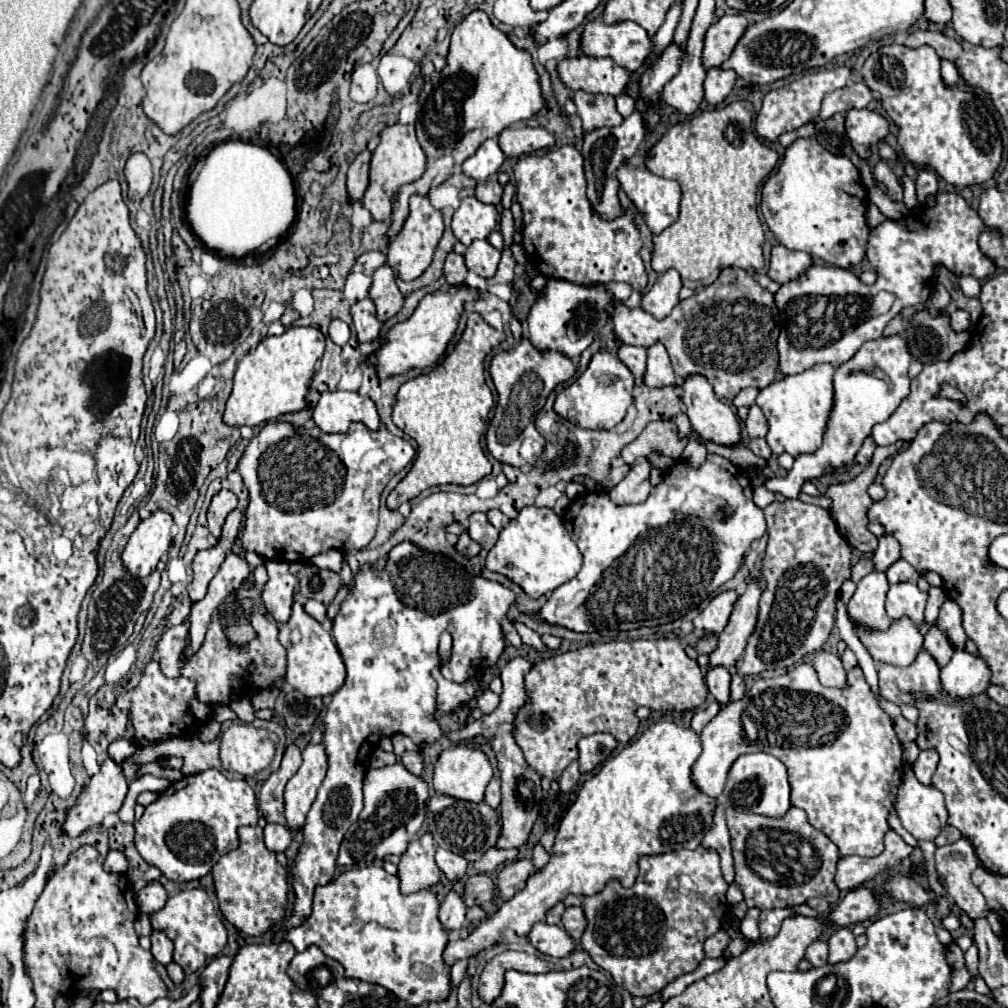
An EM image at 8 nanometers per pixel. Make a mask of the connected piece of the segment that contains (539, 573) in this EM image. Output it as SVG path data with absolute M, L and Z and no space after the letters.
M523 507L519 515L499 533L497 543L485 559L489 571L501 573L519 585L527 597L541 597L573 579L583 563L583 555L569 537L563 521L547 507Z

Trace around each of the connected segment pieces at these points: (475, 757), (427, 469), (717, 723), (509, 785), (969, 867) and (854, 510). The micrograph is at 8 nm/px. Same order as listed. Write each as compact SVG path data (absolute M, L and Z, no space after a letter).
M459 743L455 747L445 749L437 763L435 763L435 777L433 777L433 785L435 791L457 797L457 799L465 799L465 801L483 801L485 795L485 787L493 777L493 767L489 763L489 757L485 755L483 749L479 747L471 747L467 743Z
M471 313L463 337L443 363L429 375L409 379L399 389L393 407L393 423L417 441L419 455L411 471L389 493L389 509L397 509L401 503L411 501L433 485L473 485L491 473L491 463L481 447L481 435L487 427L485 421L493 407L493 395L485 383L485 357L503 341L505 333L487 325L479 313Z
M801 663L785 675L771 679L757 679L741 701L731 701L709 721L701 731L701 755L691 769L693 785L711 799L719 799L727 781L727 773L733 761L745 753L765 751L783 761L789 771L791 803L801 807L809 815L809 823L823 831L837 847L843 857L861 855L875 857L883 851L883 837L891 829L887 823L889 813L895 807L897 785L901 783L901 743L893 731L889 715L875 701L861 667L849 671L849 689L829 689L815 677L813 665Z
M525 657L511 659L501 671L503 693L501 693L499 707L493 713L483 715L481 719L469 721L465 727L461 727L459 731L451 733L451 741L453 743L465 741L465 739L473 739L473 737L483 737L483 739L487 739L487 743L495 751L495 757L497 757L497 763L499 763L499 771L501 771L501 781L503 781L501 783L501 819L503 819L503 829L501 829L501 837L497 841L497 847L521 847L527 841L529 833L531 833L531 827L533 827L533 823L537 819L539 803L541 803L541 775L533 767L529 767L521 747L517 745L517 741L513 737L517 711L529 699L527 697L527 689L525 689L525 675L529 671L531 671L531 663Z
M961 837L959 841L939 847L935 851L937 873L945 879L947 893L955 899L957 907L963 909L971 919L987 915L987 903L981 891L971 883L971 871L979 865L975 849L969 839Z
M895 443L895 445L889 445L889 447L877 447L875 453L873 453L871 465L867 465L855 479L851 479L851 481L847 481L847 483L835 483L835 485L831 485L831 487L827 489L827 493L825 493L825 495L831 497L831 501L833 501L833 505L831 505L831 515L835 515L835 521L837 521L839 531L845 535L845 539L849 541L851 547L855 547L855 549L859 549L859 551L863 551L863 553L873 553L875 547L877 547L877 537L867 529L867 523L869 523L869 521L867 521L867 511L869 511L869 507L873 505L871 497L867 495L867 487L873 483L879 465L881 465L887 457L891 457L891 455L895 455L895 453L899 453L899 451L901 451L901 443Z

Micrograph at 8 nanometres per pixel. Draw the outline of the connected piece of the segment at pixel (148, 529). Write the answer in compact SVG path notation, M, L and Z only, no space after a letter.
M165 511L151 513L147 519L143 519L121 553L125 571L133 577L147 577L151 571L155 571L157 563L169 551L173 541L171 527L173 519Z

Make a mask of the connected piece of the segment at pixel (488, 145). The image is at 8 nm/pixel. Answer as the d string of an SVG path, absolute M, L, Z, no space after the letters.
M487 139L487 141L477 149L477 153L471 155L471 157L461 165L461 169L463 169L463 173L465 173L467 177L473 177L475 181L483 181L483 179L487 179L489 175L497 173L499 167L503 165L503 161L505 161L505 155L503 155L503 151L499 149L497 141L495 141L495 139Z

